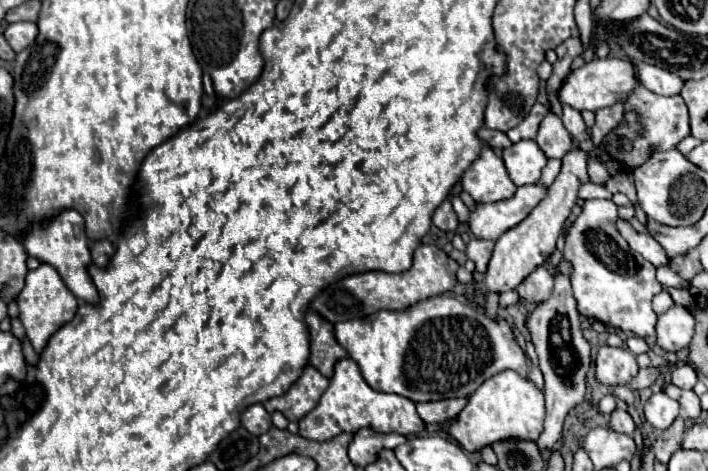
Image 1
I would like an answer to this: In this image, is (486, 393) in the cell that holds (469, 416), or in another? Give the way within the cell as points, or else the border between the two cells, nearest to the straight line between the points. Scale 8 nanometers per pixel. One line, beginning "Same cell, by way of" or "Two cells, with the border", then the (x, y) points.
Same cell, by way of (474, 409)

